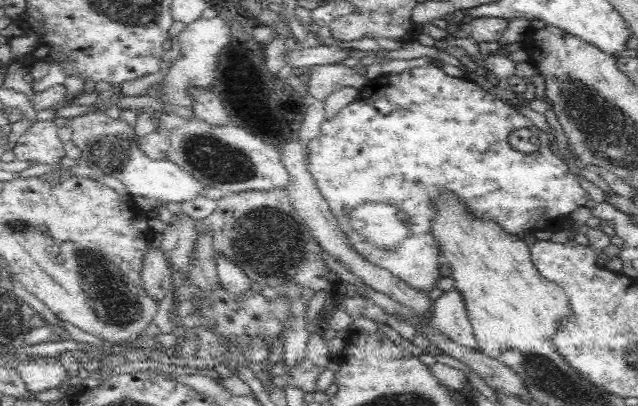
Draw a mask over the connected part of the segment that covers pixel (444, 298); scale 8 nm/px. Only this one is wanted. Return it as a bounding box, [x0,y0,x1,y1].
[427,288,480,352]

